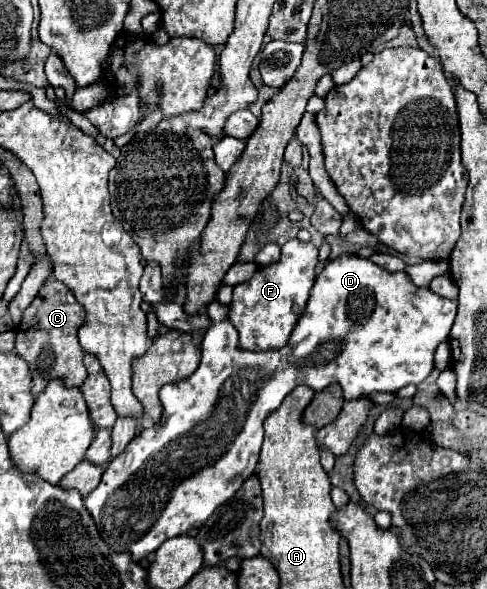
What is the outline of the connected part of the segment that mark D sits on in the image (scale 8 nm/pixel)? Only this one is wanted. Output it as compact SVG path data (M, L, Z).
M343 254L335 260L329 260L323 268L323 272L317 276L313 288L311 288L311 296L307 302L307 308L301 316L301 320L297 322L297 328L293 328L293 336L289 338L289 344L285 348L279 348L277 352L249 352L243 350L239 346L239 332L235 330L235 326L229 322L229 306L221 304L217 298L209 302L207 306L207 314L211 318L211 326L209 332L205 332L203 336L203 354L201 354L201 364L199 368L185 380L179 380L177 384L165 384L159 392L159 400L163 406L163 414L159 424L153 426L153 430L143 430L141 434L137 434L127 448L121 452L121 456L117 456L117 460L111 460L107 464L107 470L103 472L103 478L99 482L99 486L85 498L85 506L91 512L101 538L115 550L115 552L129 552L133 556L135 562L147 558L149 554L153 554L165 540L181 536L193 528L199 528L201 524L205 524L205 520L221 506L225 504L239 488L241 484L255 472L255 466L259 462L259 450L261 450L261 442L263 442L263 420L269 416L269 412L273 412L283 398L299 384L307 384L309 388L313 388L315 392L319 392L321 388L327 388L329 384L341 384L343 388L343 396L345 400L353 400L359 396L367 396L371 392L397 392L399 388L407 386L407 384L421 384L429 372L433 370L433 354L435 348L445 342L449 338L449 330L453 326L453 318L457 312L457 302L455 300L447 300L441 298L437 294L433 294L429 288L417 288L407 272L387 272L385 268L373 264L369 258L361 258L357 254Z

